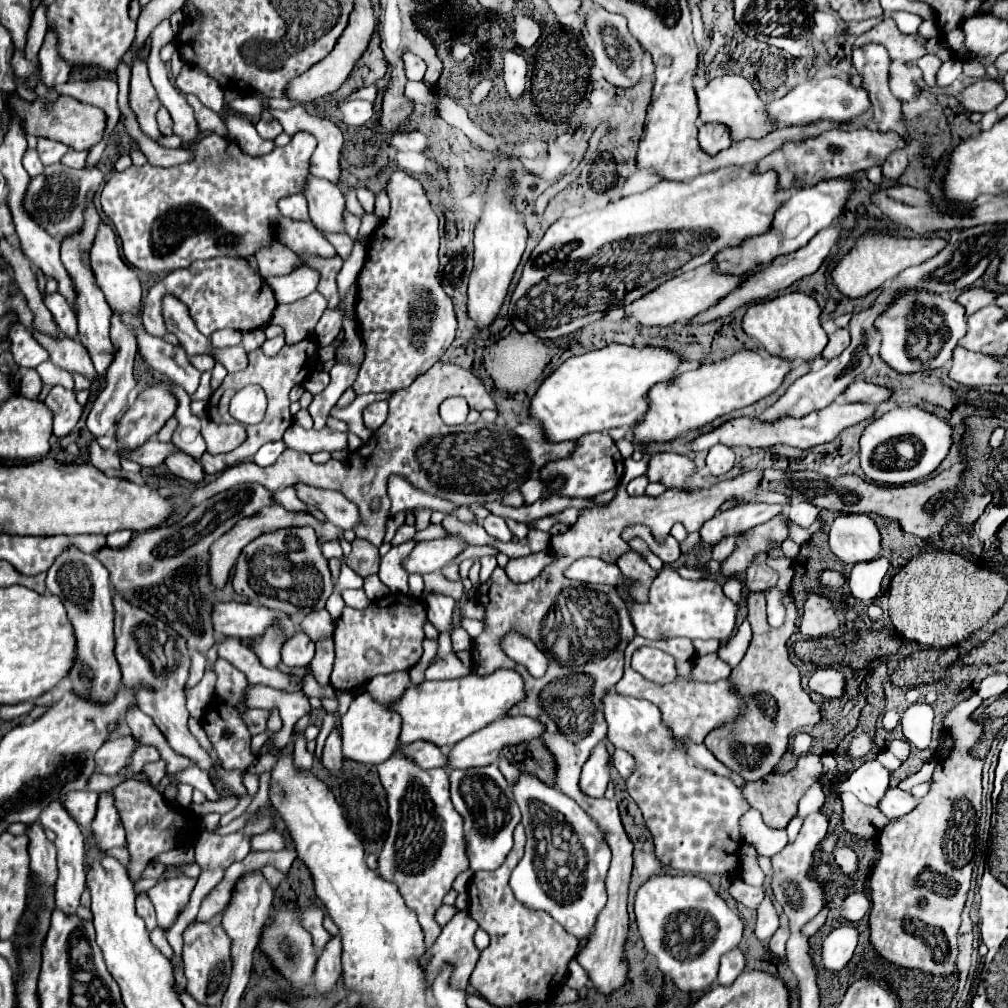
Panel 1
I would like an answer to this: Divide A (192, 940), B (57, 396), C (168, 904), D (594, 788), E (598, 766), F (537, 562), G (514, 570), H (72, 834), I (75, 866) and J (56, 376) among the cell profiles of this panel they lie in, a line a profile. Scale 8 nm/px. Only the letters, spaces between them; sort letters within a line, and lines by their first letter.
A
B
C
D E
F G
H I
J

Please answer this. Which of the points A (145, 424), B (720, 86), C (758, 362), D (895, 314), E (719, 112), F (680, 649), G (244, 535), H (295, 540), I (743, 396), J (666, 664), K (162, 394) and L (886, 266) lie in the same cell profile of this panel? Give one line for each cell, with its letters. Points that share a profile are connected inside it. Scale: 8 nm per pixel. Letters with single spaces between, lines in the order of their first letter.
A K
B E
C I
D
F
G
H
J
L

